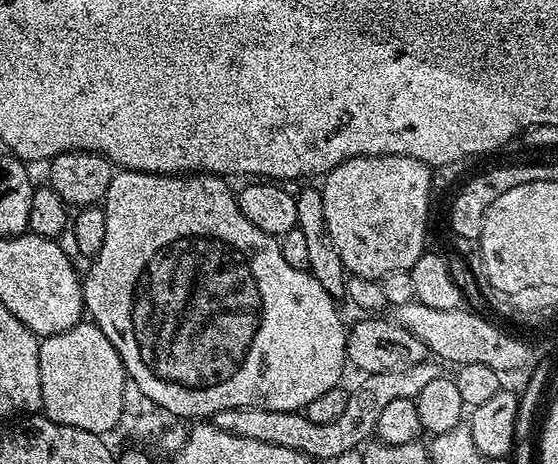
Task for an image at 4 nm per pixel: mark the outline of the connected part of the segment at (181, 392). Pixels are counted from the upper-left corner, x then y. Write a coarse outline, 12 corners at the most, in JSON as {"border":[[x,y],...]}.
{"border":[[116,171],[83,307],[171,416],[340,387],[226,179]]}

